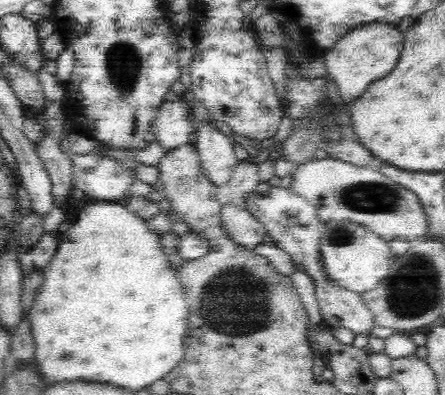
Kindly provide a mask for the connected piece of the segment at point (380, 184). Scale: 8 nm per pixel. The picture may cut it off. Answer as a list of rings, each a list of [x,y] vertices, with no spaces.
[[[338,158],[312,159],[299,164],[298,169],[292,171],[288,176],[293,179],[289,187],[290,190],[306,198],[316,208],[320,220],[324,223],[342,220],[356,222],[366,226],[386,241],[400,238],[414,243],[420,240],[428,231],[429,215],[424,212],[424,206],[422,206],[420,198],[412,190],[404,188],[404,186],[382,174],[377,165],[355,166]]]

